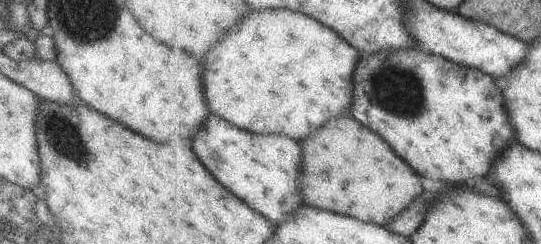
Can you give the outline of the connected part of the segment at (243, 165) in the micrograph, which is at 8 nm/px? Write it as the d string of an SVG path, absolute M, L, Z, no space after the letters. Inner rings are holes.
M211 116L207 124L199 130L195 138L195 150L201 160L209 166L213 174L239 198L249 202L257 212L277 224L283 224L289 214L303 204L303 196L297 186L297 178L301 174L303 162L303 148L301 142L289 136L275 136L275 134L253 134L233 126L225 118ZM211 152L211 160L209 160ZM295 190L295 198L293 198Z

